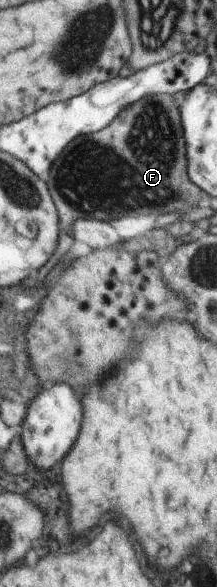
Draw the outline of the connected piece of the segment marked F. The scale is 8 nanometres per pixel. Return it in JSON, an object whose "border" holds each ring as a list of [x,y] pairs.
{"border":[[[167,95],[143,97],[122,110],[103,130],[74,138],[53,161],[45,178],[58,210],[60,229],[68,231],[77,220],[109,221],[122,216],[186,213],[198,208],[201,189],[189,178],[186,142],[181,136],[184,134],[178,106]]]}

